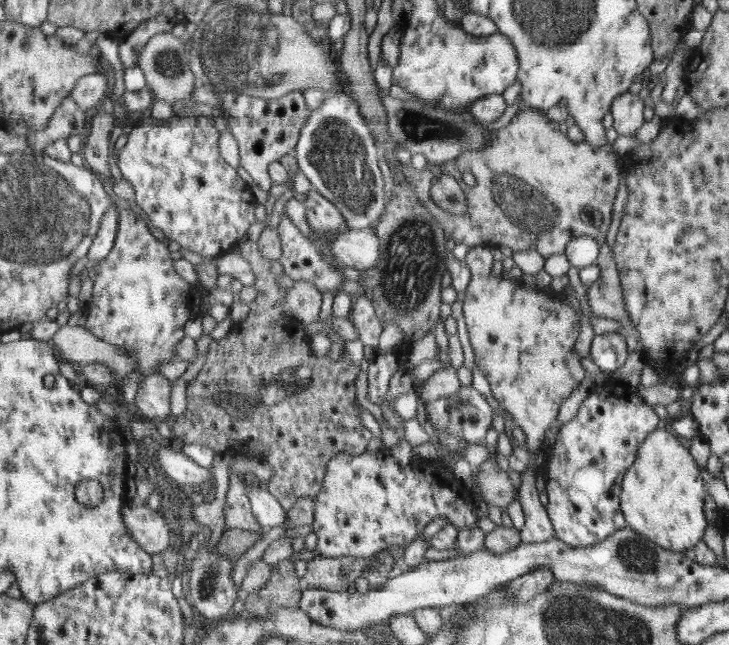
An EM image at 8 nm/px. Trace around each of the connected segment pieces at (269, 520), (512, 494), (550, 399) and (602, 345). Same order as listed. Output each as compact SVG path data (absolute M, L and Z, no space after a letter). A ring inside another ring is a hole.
M251 486L248 487L248 494L252 502L252 510L263 528L271 529L286 524L288 510L270 488L263 490L260 487Z
M492 453L494 456L481 465L477 473L481 496L490 505L508 509L519 496L519 490L511 474L498 466L498 453Z
M486 245L472 248L469 252L466 263L472 269L473 279L466 290L468 298L465 302L465 318L477 365L484 372L487 382L491 384L494 397L514 416L514 421L526 434L526 445L534 456L534 464L523 473L521 484L521 501L527 516L526 526L521 530L522 540L526 544L545 543L554 539L557 530L547 504L542 500L541 492L538 490L536 471L541 462L541 448L546 440L546 434L554 426L554 422L558 421L563 404L570 401L571 396L587 378L584 358L578 356L575 350L578 336L582 334L582 324L578 310L570 306L562 291L557 292L556 298L552 298L542 291L518 290L518 284L507 278L507 272L499 277L494 274L496 259L495 252Z
M621 333L596 335L592 345L592 358L608 374L620 370L630 356L628 340Z

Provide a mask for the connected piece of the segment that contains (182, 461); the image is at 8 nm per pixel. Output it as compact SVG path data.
M171 444L162 445L158 457L163 472L180 487L190 483L201 489L201 484L212 478L210 467L202 467L183 452L176 452Z

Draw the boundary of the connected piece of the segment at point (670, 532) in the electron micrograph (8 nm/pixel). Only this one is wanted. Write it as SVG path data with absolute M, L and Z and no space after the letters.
M656 429L650 432L638 460L625 476L621 503L630 527L660 548L683 553L704 538L708 526L704 518L706 495L691 452L669 429Z

